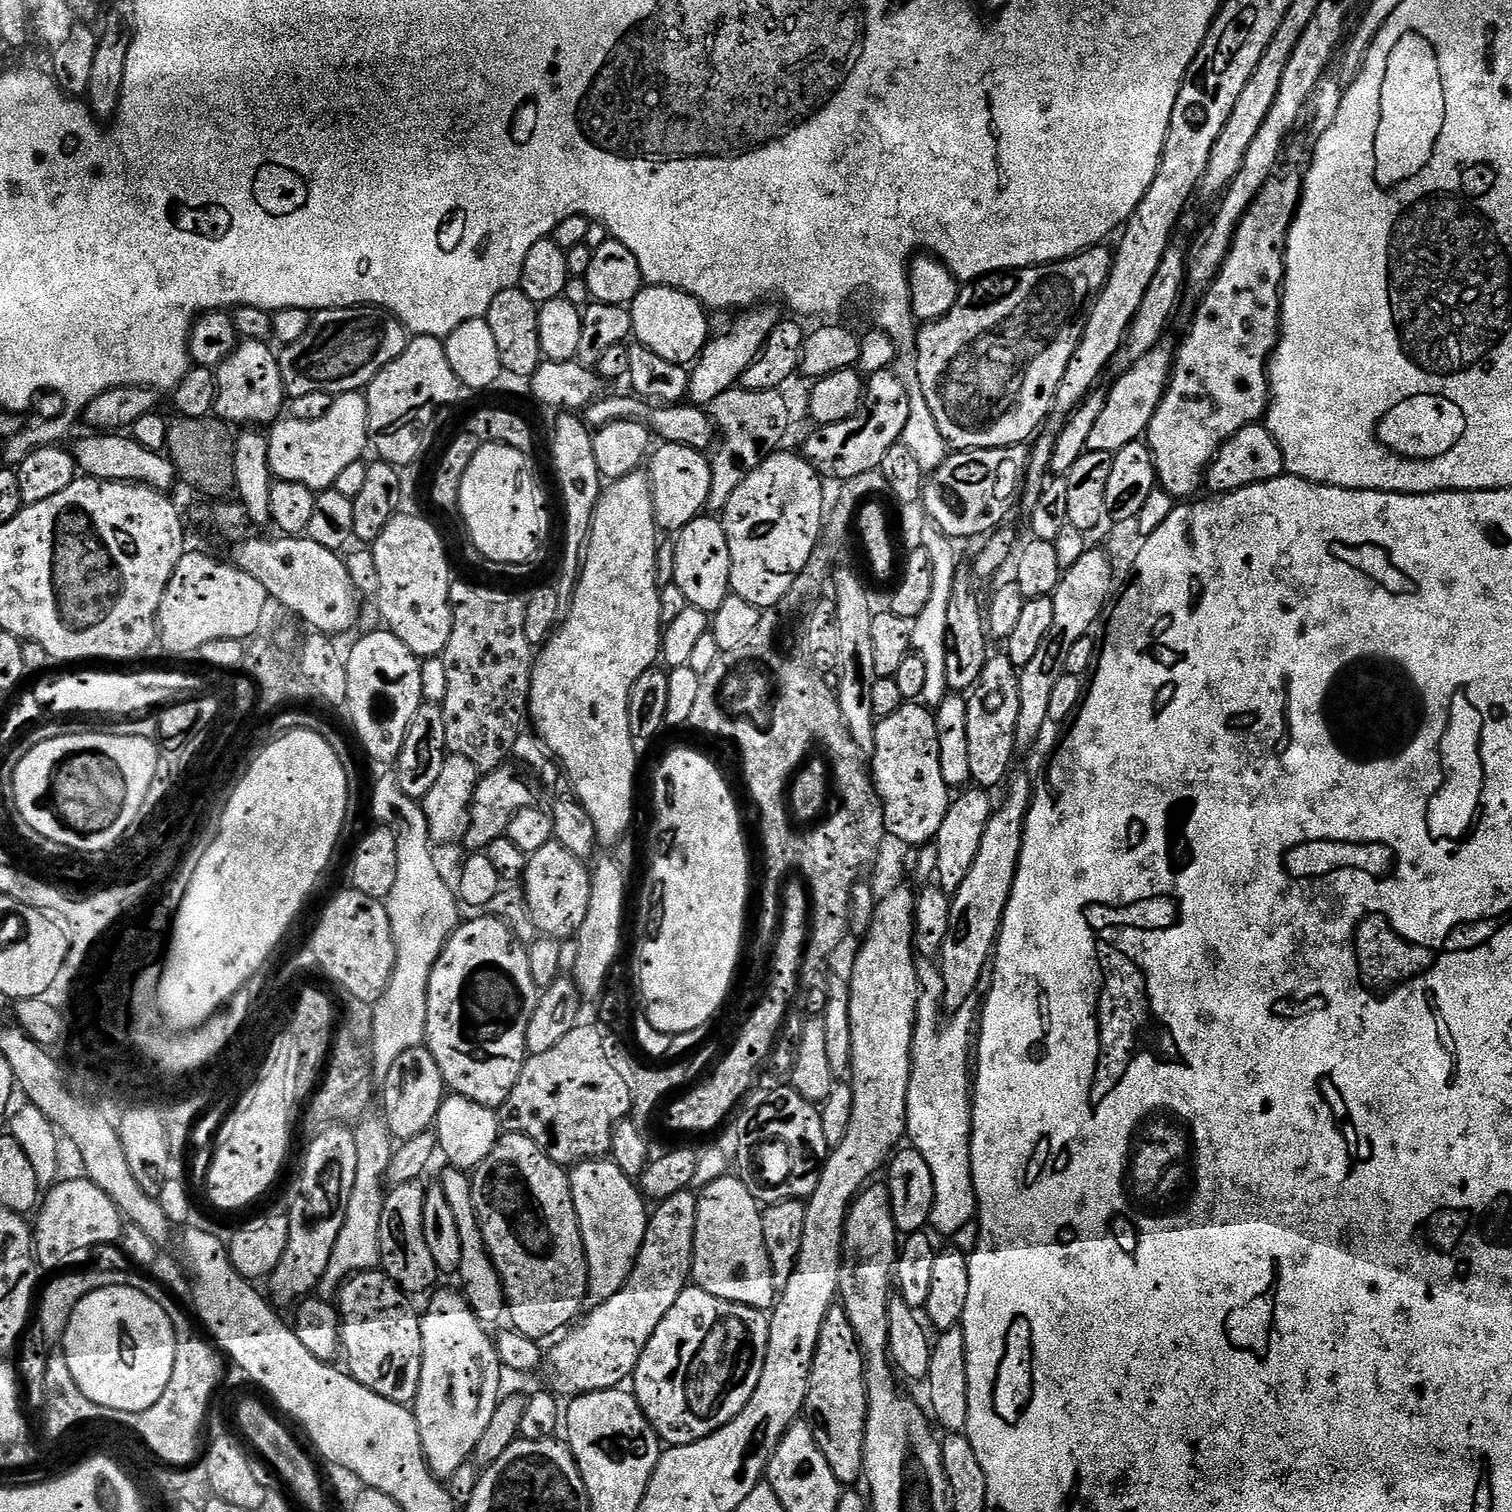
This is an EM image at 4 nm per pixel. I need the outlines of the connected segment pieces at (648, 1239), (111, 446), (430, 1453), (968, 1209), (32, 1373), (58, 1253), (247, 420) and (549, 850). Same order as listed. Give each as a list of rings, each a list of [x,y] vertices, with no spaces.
[[[690,1190],[680,1191],[675,1196],[671,1196],[670,1198],[661,1201],[655,1208],[657,1208],[651,1213],[649,1217],[649,1222],[647,1226],[647,1232],[643,1238],[643,1244],[641,1249],[639,1250],[639,1254],[636,1258],[636,1263],[634,1263],[634,1267],[632,1272],[625,1282],[625,1285],[620,1291],[618,1291],[612,1298],[608,1301],[605,1301],[602,1304],[595,1305],[590,1311],[592,1311],[588,1316],[587,1314],[583,1317],[584,1322],[578,1326],[575,1325],[552,1350],[549,1351],[548,1354],[548,1364],[552,1366],[552,1370],[554,1372],[554,1382],[556,1384],[555,1391],[562,1395],[564,1394],[566,1398],[571,1398],[574,1396],[584,1395],[590,1392],[601,1392],[603,1389],[617,1388],[621,1387],[626,1381],[629,1381],[636,1371],[638,1360],[640,1360],[642,1356],[643,1350],[646,1348],[646,1343],[650,1340],[650,1338],[654,1334],[654,1330],[658,1328],[658,1323],[662,1322],[662,1318],[666,1316],[670,1307],[674,1306],[674,1302],[678,1300],[678,1294],[682,1292],[684,1288],[688,1286],[689,1280],[691,1279],[692,1272],[692,1260],[693,1260],[693,1242],[696,1237],[696,1226],[697,1226],[697,1202],[698,1198],[695,1196],[695,1193]]]
[[[88,434],[74,447],[77,469],[85,477],[93,480],[109,480],[119,484],[144,484],[148,488],[157,488],[159,492],[171,493],[178,484],[176,467],[164,452],[155,452],[142,446],[128,434]]]
[[[459,1291],[431,1293],[432,1301],[428,1309],[423,1309],[420,1318],[422,1330],[422,1346],[424,1357],[422,1358],[422,1382],[418,1386],[418,1394],[414,1401],[414,1411],[418,1430],[422,1434],[422,1446],[424,1456],[431,1466],[432,1472],[441,1478],[448,1478],[463,1463],[473,1459],[473,1452],[490,1426],[496,1408],[502,1401],[500,1392],[500,1372],[502,1365],[500,1356],[496,1353],[496,1341],[490,1335],[489,1329],[481,1324]]]
[[[917,957],[916,959],[916,973],[919,976],[920,984],[920,1000],[918,1010],[916,1011],[915,1034],[912,1039],[912,1068],[910,1090],[907,1094],[907,1139],[913,1149],[916,1149],[924,1156],[930,1170],[932,1170],[933,1184],[935,1186],[935,1196],[933,1202],[933,1210],[931,1211],[930,1221],[932,1228],[936,1228],[940,1233],[946,1234],[948,1238],[953,1237],[954,1234],[967,1229],[967,1224],[977,1219],[978,1205],[976,1202],[976,1187],[972,1181],[972,1101],[974,1099],[974,1080],[970,1075],[970,1057],[974,1052],[974,1025],[978,1020],[978,1013],[982,1008],[982,1000],[979,995],[972,996],[965,1002],[962,1007],[954,1012],[948,1019],[946,1024],[940,1024],[940,1012],[942,1013],[942,1001],[944,996],[945,986],[943,985],[942,976],[939,965],[931,958]]]
[[[104,1268],[101,1272],[68,1272],[65,1276],[54,1277],[47,1284],[48,1281],[39,1293],[38,1303],[34,1308],[34,1319],[27,1329],[26,1339],[22,1344],[24,1365],[19,1365],[18,1368],[23,1380],[22,1388],[26,1393],[27,1403],[29,1405],[32,1403],[34,1407],[40,1409],[46,1405],[46,1394],[44,1393],[46,1370],[44,1368],[48,1364],[48,1359],[61,1347],[66,1334],[66,1326],[74,1314],[74,1306],[78,1306],[78,1302],[82,1302],[82,1298],[86,1298],[86,1294],[90,1294],[94,1290],[102,1290],[110,1286],[124,1286],[124,1270],[111,1272],[110,1269]]]
[[[90,1179],[60,1180],[51,1187],[39,1205],[40,1217],[34,1220],[36,1254],[45,1269],[56,1268],[67,1256],[96,1248],[99,1244],[112,1244],[121,1239],[126,1220],[119,1207]]]
[[[241,339],[236,348],[214,370],[216,397],[215,419],[229,426],[271,426],[286,412],[286,393],[282,382],[282,370],[273,345],[263,340]]]
[[[556,839],[529,855],[522,889],[529,916],[539,935],[561,942],[571,940],[579,932],[582,922],[586,922],[586,910],[590,910],[592,875],[589,867],[570,850],[564,849]]]

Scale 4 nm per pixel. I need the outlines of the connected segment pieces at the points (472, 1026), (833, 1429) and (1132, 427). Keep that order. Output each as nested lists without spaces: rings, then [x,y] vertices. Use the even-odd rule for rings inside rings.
[[[487,914],[477,916],[480,916],[477,920],[465,919],[463,923],[457,927],[456,931],[448,937],[448,941],[442,950],[442,954],[438,958],[438,962],[434,962],[434,970],[430,974],[430,982],[428,983],[428,997],[426,998],[426,1030],[424,1031],[424,1039],[426,1041],[426,1047],[434,1054],[434,1062],[438,1062],[438,1070],[442,1070],[445,1085],[447,1085],[455,1095],[465,1096],[474,1102],[478,1102],[482,1106],[496,1110],[499,1109],[501,1104],[506,1102],[510,1090],[514,1090],[514,1086],[518,1082],[518,1078],[524,1069],[524,1062],[528,1056],[526,1030],[530,1026],[530,1018],[536,1009],[538,989],[534,978],[530,978],[528,949],[525,945],[520,944],[519,941],[516,940],[515,932],[511,930],[503,919],[497,919]]]
[[[833,1306],[822,1324],[822,1334],[818,1336],[818,1346],[810,1374],[806,1412],[807,1415],[812,1415],[810,1423],[816,1445],[822,1450],[826,1462],[830,1462],[830,1470],[834,1470],[834,1478],[838,1478],[844,1486],[859,1485],[856,1483],[859,1480],[861,1483],[864,1476],[864,1443],[868,1422],[868,1374],[860,1340],[854,1334],[854,1326],[850,1326],[850,1318],[843,1306]]]
[[[1159,346],[1134,363],[1128,372],[1121,372],[1115,377],[1117,380],[1113,382],[1112,388],[1107,389],[1106,406],[1102,406],[1102,414],[1098,414],[1094,430],[1090,430],[1087,451],[1114,454],[1122,450],[1122,446],[1137,443],[1147,433],[1150,422],[1162,402],[1164,392],[1168,389],[1173,363],[1173,349]]]

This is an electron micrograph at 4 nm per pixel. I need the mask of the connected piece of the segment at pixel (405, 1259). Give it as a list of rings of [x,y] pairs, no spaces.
[[[420,1180],[393,1184],[387,1189],[380,1223],[379,1267],[406,1294],[431,1293],[437,1287],[436,1263],[430,1246],[426,1246],[426,1230],[422,1226],[422,1214],[426,1202],[426,1188]]]

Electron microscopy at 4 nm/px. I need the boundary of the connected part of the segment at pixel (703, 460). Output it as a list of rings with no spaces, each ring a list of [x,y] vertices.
[[[661,443],[659,447],[657,452],[655,449],[651,453],[646,464],[648,480],[652,484],[656,527],[661,533],[679,534],[691,520],[696,519],[708,507],[712,462],[705,453],[690,450],[690,446]]]

